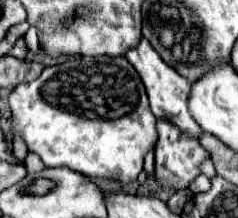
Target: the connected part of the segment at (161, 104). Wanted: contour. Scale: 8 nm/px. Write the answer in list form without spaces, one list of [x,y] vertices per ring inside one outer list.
[[[141,38],[141,42],[131,48],[125,58],[133,64],[133,68],[139,72],[143,84],[145,84],[145,90],[147,90],[147,96],[149,96],[149,104],[151,104],[151,112],[157,116],[157,118],[167,118],[171,120],[177,128],[181,128],[183,132],[187,132],[189,136],[193,138],[199,138],[199,134],[203,132],[199,128],[199,124],[189,116],[189,110],[187,110],[187,96],[189,96],[189,80],[181,74],[177,74],[177,70],[173,70],[169,64],[165,64],[165,60],[157,54],[157,50],[153,50],[149,46],[149,42],[145,42]]]

